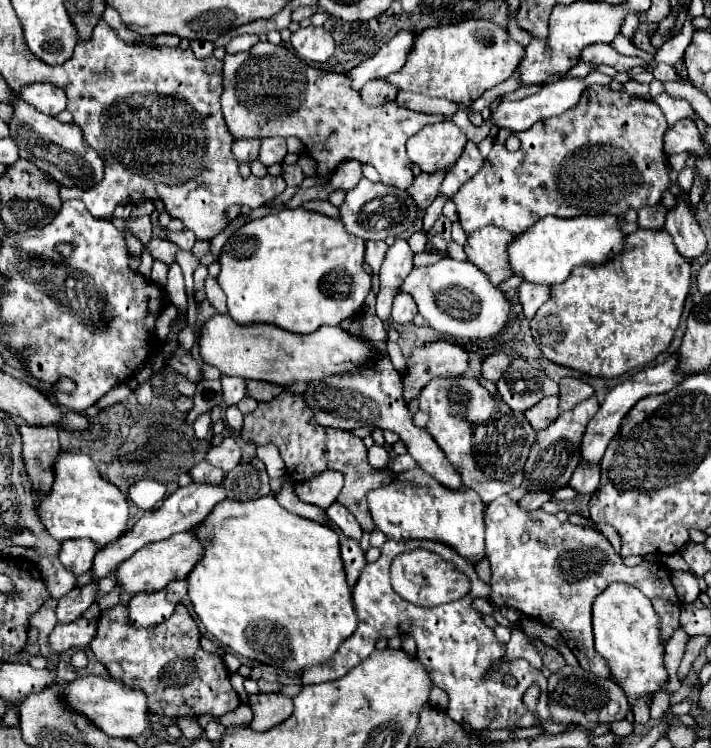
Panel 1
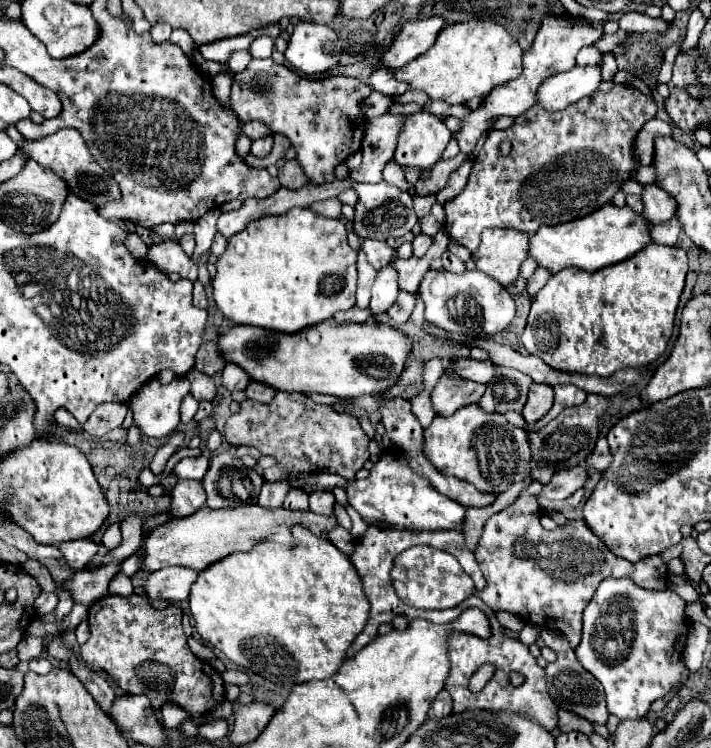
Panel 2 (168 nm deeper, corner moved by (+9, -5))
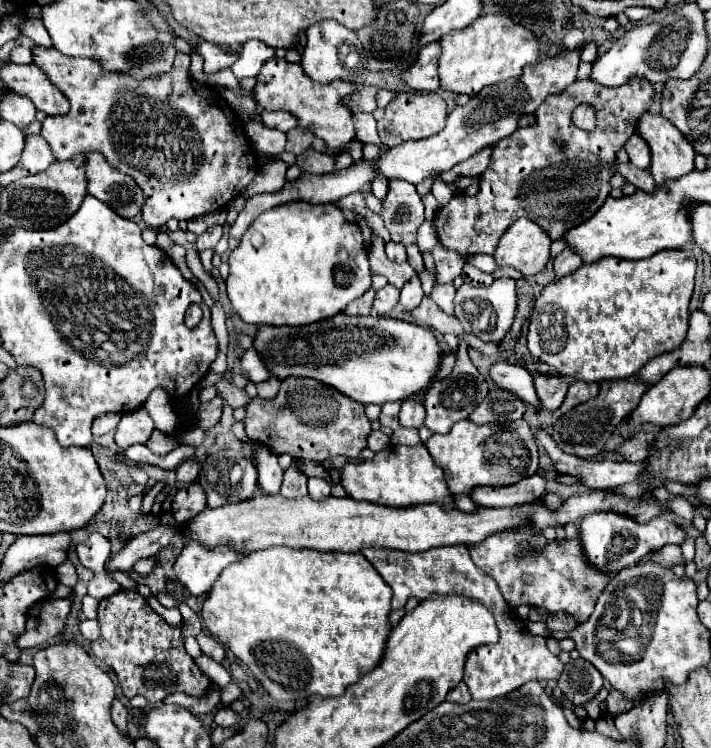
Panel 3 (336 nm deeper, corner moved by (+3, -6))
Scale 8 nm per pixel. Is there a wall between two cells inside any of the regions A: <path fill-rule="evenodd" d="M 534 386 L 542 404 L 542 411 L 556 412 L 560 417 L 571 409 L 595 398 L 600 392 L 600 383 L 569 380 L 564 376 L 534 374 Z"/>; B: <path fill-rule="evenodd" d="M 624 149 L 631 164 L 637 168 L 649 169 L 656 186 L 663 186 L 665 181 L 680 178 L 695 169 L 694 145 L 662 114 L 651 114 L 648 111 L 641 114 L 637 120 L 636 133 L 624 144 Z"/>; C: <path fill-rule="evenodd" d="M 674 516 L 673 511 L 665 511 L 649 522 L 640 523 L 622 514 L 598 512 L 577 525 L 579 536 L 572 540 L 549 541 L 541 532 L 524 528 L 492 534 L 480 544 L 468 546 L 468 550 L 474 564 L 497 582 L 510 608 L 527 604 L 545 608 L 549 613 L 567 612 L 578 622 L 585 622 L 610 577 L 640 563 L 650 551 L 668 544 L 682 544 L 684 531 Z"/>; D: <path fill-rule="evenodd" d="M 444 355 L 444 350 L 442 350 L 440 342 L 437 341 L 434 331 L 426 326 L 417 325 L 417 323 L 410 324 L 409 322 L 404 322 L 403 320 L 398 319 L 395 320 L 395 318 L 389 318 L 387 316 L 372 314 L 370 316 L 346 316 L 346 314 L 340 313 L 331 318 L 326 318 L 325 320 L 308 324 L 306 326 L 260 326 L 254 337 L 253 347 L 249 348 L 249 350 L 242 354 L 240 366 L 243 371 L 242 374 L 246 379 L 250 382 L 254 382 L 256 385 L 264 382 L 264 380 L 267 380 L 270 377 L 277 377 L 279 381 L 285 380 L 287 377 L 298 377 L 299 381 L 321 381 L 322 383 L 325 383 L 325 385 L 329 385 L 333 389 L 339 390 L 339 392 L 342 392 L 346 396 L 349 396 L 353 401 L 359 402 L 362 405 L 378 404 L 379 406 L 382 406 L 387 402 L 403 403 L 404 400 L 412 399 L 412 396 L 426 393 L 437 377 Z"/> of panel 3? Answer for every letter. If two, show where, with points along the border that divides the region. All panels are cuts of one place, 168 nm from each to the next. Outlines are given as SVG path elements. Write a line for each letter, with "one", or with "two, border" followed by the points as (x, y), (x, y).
A: two, border (570, 382), (564, 400), (555, 411)
B: two, border (635, 133), (648, 145), (650, 154), (648, 168)
C: two, border (578, 537), (584, 559), (599, 572), (605, 572), (610, 576)
D: two, border (253, 347), (261, 361), (272, 376)

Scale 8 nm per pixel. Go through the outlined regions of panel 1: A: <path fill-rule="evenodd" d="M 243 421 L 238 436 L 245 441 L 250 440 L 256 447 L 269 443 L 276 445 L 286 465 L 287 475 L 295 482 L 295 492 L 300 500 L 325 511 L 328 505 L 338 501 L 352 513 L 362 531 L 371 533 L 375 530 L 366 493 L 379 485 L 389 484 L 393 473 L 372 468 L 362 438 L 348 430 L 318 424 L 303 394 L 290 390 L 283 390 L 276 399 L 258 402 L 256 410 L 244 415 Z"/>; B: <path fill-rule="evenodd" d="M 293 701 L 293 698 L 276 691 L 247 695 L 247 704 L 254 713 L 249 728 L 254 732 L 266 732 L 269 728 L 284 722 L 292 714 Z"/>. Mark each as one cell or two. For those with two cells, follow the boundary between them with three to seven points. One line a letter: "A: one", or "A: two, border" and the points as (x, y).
A: two, border (295, 483), (309, 479), (324, 470), (334, 469), (344, 479), (336, 496), (337, 500)
B: one

